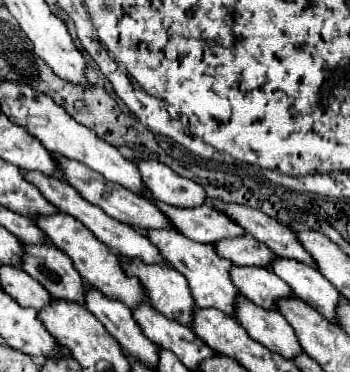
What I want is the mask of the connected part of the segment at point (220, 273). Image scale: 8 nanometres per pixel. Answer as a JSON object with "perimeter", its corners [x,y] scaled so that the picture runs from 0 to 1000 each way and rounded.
{"perimeter":[[[420,616],[414,637],[460,675],[466,696],[489,718],[500,718],[511,734],[523,734],[534,745],[557,820],[614,825],[614,831],[654,841],[666,852],[666,820],[671,820],[677,777],[671,777],[671,766],[660,766],[660,745],[654,745],[660,702],[631,696],[614,680],[614,664],[580,659],[580,653],[563,653],[563,648],[534,648],[534,637],[489,621],[489,616]]]}

